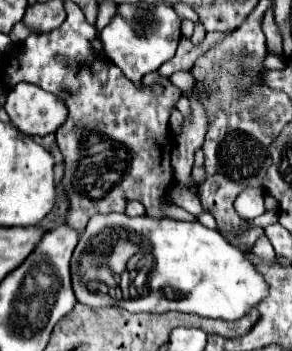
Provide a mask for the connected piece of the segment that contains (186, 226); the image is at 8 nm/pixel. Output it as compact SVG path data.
M107 213L107 215L93 215L87 223L85 233L79 239L79 245L73 253L73 267L77 267L77 255L87 247L89 239L103 231L103 227L129 227L139 235L145 235L153 245L153 271L149 275L149 295L141 299L109 299L109 295L89 295L85 285L77 275L73 277L73 293L79 303L101 309L101 307L121 307L129 313L167 313L167 311L181 311L181 313L197 313L201 317L211 319L241 319L249 309L253 309L265 295L267 287L255 267L245 259L241 251L231 247L225 237L201 225L199 221L175 221L175 219L153 219L149 215L127 217L125 213Z

